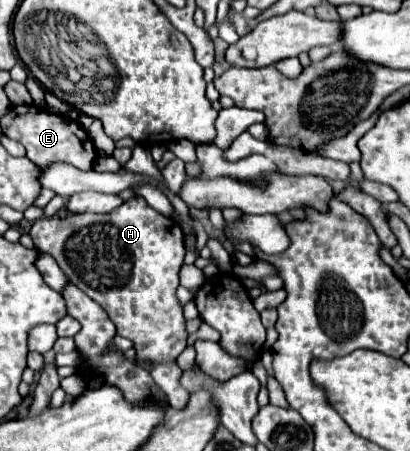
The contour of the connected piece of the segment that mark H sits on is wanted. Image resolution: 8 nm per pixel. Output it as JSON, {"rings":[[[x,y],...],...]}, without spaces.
{"rings":[[[136,195],[134,199],[124,201],[122,207],[118,207],[118,209],[114,209],[114,211],[110,211],[110,213],[66,213],[66,211],[60,211],[60,213],[56,213],[56,215],[52,215],[52,217],[42,217],[42,219],[34,221],[34,225],[32,225],[32,229],[30,229],[30,237],[34,239],[34,247],[36,247],[38,251],[44,251],[44,253],[48,253],[48,255],[52,255],[52,257],[56,259],[56,263],[60,265],[60,269],[64,271],[64,275],[68,277],[70,283],[74,283],[76,287],[80,287],[90,299],[94,299],[94,301],[110,315],[110,319],[112,319],[114,325],[116,325],[118,335],[120,335],[120,337],[126,337],[126,339],[130,339],[130,341],[134,343],[136,357],[142,359],[142,361],[152,361],[152,363],[154,363],[154,369],[150,371],[154,383],[164,391],[164,395],[168,397],[168,403],[170,403],[174,409],[184,409],[184,407],[188,405],[188,391],[180,385],[180,375],[182,375],[182,371],[180,371],[180,367],[176,365],[176,357],[186,349],[186,337],[188,337],[186,325],[184,325],[184,313],[182,313],[180,303],[176,301],[178,271],[180,271],[180,267],[182,267],[182,263],[184,263],[184,255],[186,255],[186,249],[184,249],[184,233],[182,233],[180,225],[178,225],[172,217],[164,217],[164,215],[160,215],[158,211],[154,211],[154,209],[144,201],[144,197]]]}

